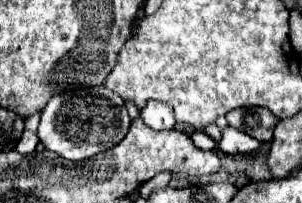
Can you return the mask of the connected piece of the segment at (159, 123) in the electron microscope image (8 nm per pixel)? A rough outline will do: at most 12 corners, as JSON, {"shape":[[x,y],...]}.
{"shape":[[148,100],[140,118],[154,130],[176,124],[172,106]]}

